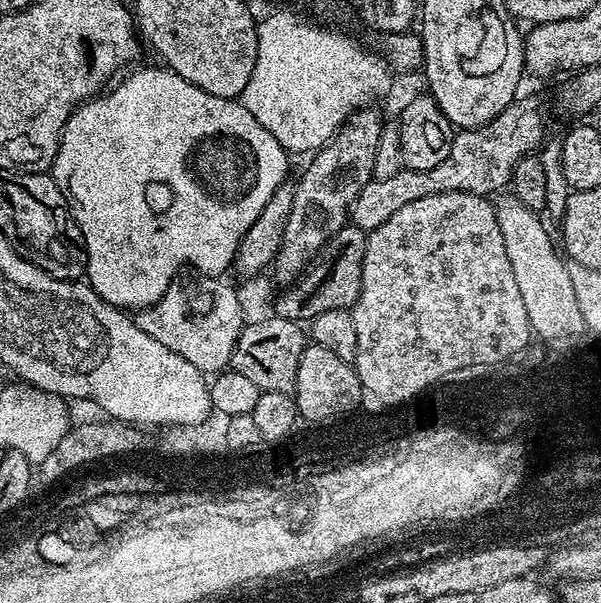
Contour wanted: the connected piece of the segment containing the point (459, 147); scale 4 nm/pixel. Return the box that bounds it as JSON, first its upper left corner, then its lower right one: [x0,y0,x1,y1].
[351,98,545,234]

